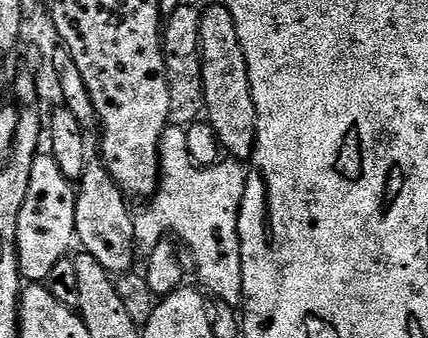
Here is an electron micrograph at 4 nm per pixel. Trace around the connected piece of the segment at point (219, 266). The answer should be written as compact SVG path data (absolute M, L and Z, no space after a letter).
M168 127L162 136L158 148L158 188L149 198L150 206L134 217L135 235L138 239L162 239L173 235L195 257L198 267L196 277L216 296L222 297L224 304L238 307L242 304L242 252L238 216L246 190L248 169L237 159L225 159L219 165L201 169L189 153L190 141L186 133L185 128Z

